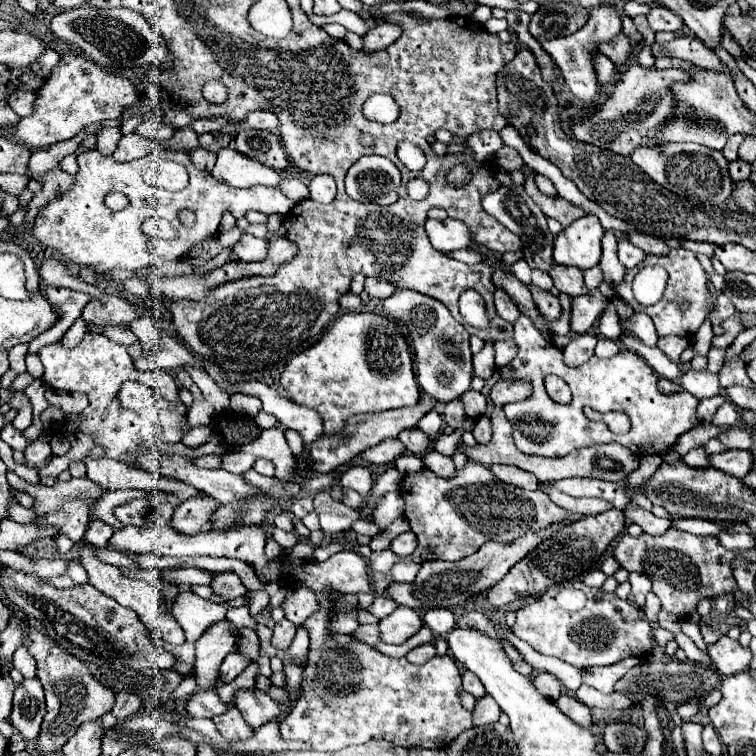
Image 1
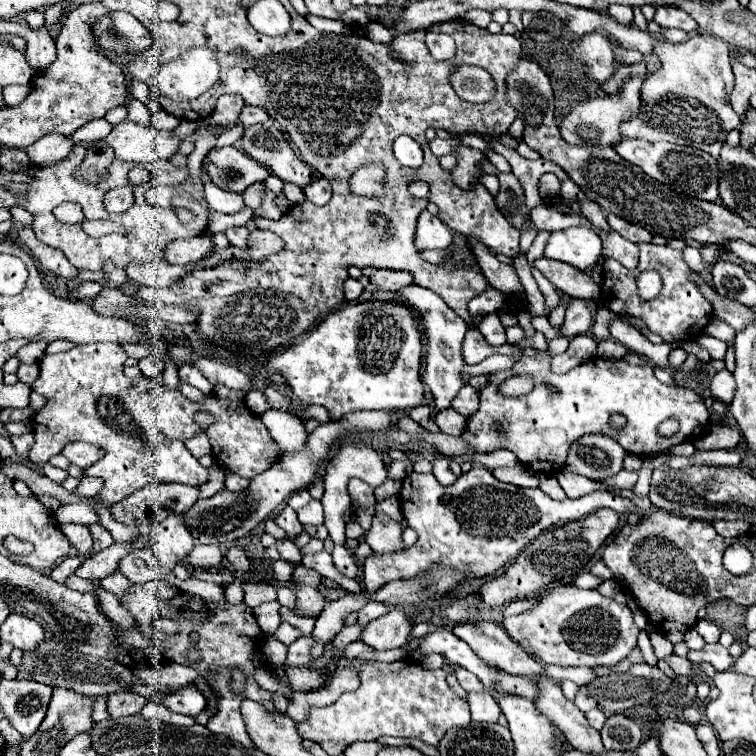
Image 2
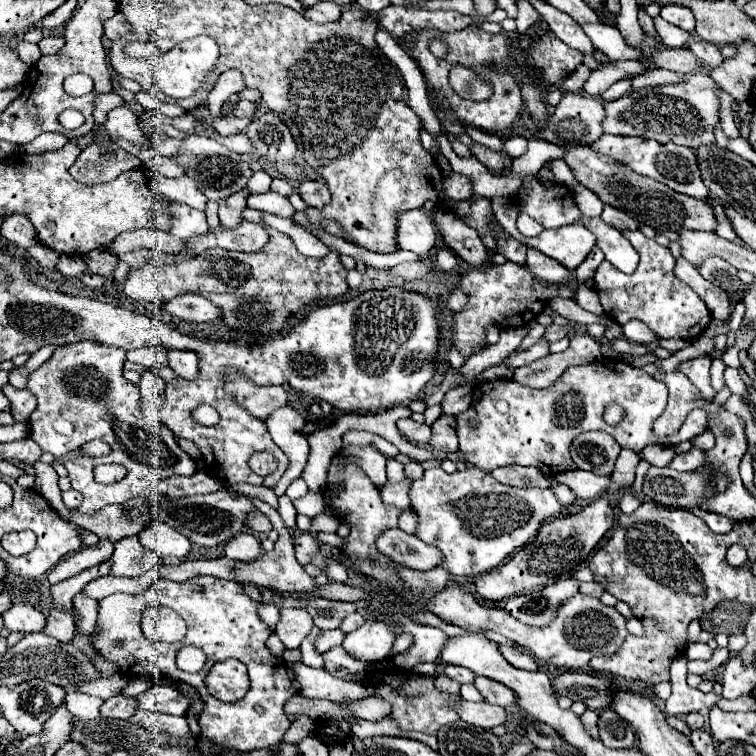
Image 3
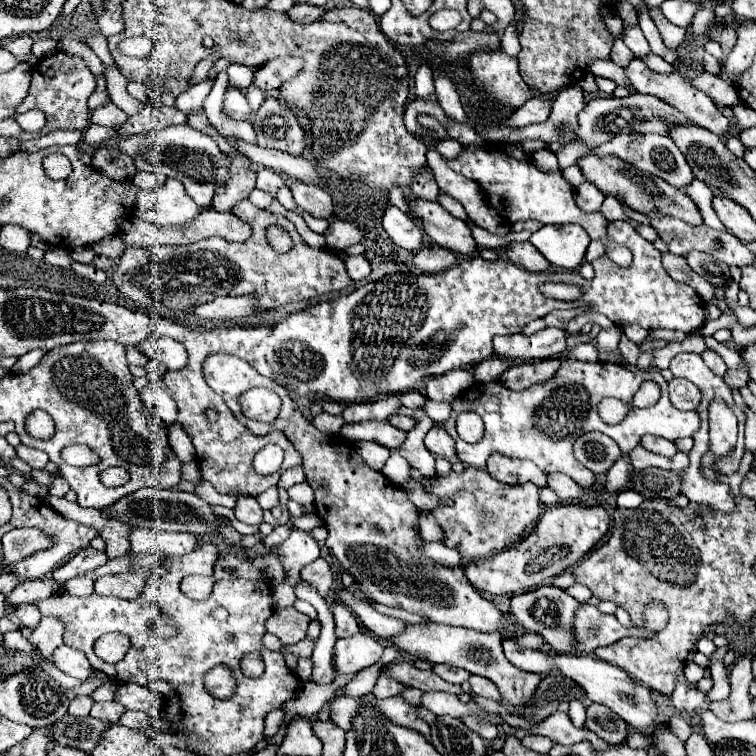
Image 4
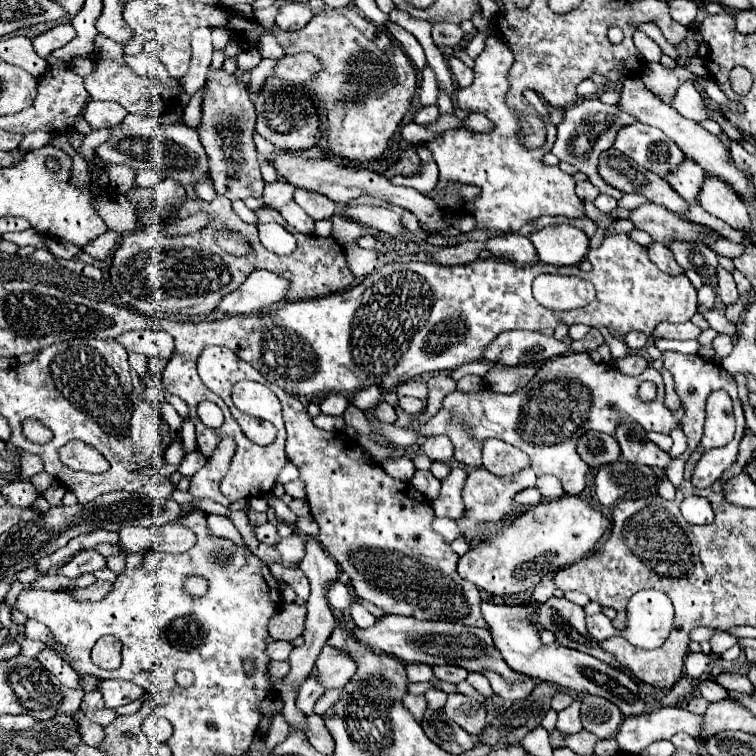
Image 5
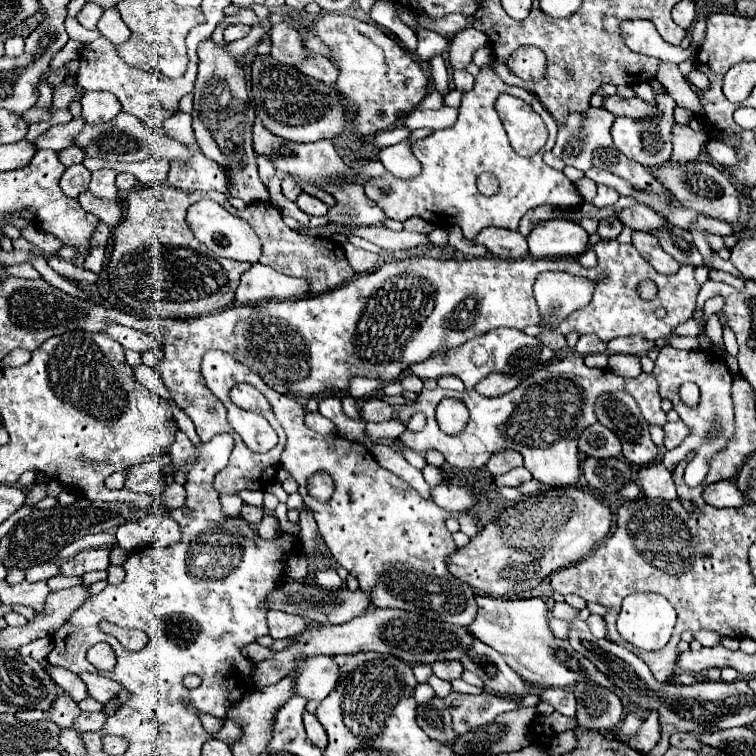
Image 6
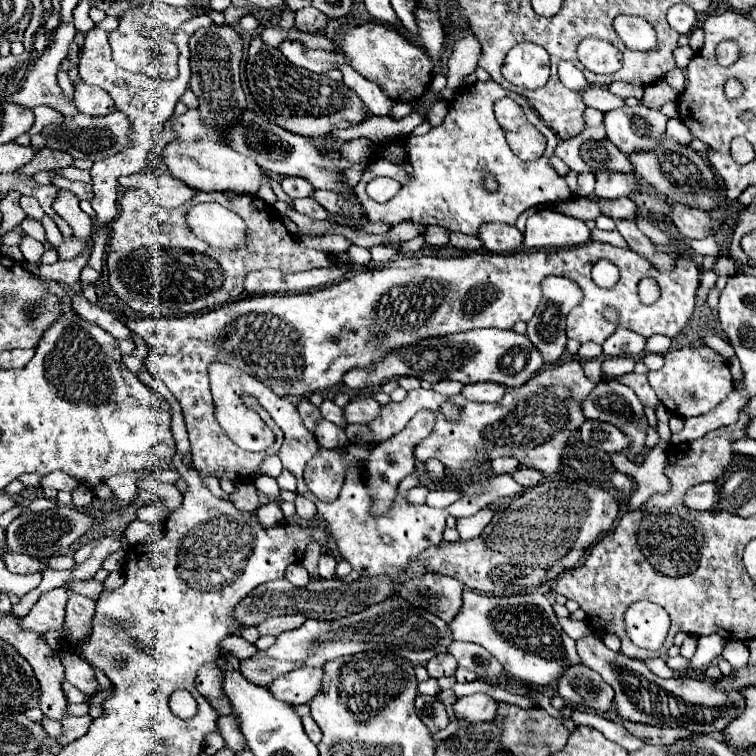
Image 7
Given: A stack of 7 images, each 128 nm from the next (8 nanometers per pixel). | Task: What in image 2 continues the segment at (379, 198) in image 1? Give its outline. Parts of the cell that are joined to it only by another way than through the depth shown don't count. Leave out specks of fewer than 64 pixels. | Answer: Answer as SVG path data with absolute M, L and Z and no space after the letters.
M376 164L358 168L350 180L350 186L360 196L378 196L384 192L384 170Z

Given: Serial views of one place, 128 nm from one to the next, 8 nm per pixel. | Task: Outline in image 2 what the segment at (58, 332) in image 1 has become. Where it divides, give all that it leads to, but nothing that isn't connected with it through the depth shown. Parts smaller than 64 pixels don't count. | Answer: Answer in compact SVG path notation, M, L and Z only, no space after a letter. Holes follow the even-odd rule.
M82 282L76 292L74 292L74 298L76 300L90 300L94 296L98 296L98 292L102 290L104 286L100 282ZM32 342L32 344L26 344L24 348L20 348L20 352L16 354L16 358L22 362L22 364L34 364L42 358L44 350L46 350L48 344L44 342Z

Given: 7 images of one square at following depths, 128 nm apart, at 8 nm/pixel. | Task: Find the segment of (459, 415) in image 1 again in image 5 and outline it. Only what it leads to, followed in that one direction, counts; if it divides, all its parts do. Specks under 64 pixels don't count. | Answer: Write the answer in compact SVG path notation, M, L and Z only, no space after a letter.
M434 436L424 440L422 444L422 452L432 460L432 462L446 462L452 460L452 442L448 440L448 436Z

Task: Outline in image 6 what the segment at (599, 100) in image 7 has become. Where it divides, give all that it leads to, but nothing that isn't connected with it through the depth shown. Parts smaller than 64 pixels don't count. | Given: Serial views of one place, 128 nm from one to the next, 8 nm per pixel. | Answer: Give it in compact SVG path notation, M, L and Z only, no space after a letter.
M606 96L604 98L604 110L612 112L614 116L628 116L628 118L652 118L656 108L648 106L646 102L642 102L638 96L634 98L620 98L620 96Z

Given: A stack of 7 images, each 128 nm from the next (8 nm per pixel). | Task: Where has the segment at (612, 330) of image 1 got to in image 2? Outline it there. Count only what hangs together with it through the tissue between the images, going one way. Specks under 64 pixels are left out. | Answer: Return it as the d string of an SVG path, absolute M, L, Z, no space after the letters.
M600 308L600 310L598 310L596 320L594 320L592 328L590 328L590 332L592 332L592 336L594 336L596 340L606 340L606 338L610 338L608 322L610 322L614 316L616 316L616 314L614 314L614 312L610 312L608 308Z

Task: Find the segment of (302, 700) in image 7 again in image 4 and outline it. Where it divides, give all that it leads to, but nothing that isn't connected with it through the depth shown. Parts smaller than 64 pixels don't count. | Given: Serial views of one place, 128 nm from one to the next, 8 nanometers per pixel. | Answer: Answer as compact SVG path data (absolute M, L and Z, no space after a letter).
M358 632L352 638L336 640L334 644L334 670L340 674L356 674L372 666L384 652L384 646L370 634Z

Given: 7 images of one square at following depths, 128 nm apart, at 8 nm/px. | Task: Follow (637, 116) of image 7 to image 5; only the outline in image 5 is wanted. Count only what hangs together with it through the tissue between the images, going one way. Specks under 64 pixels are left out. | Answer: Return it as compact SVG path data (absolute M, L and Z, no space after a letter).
M640 122L618 130L614 148L662 178L684 160L676 142L672 142L662 130Z

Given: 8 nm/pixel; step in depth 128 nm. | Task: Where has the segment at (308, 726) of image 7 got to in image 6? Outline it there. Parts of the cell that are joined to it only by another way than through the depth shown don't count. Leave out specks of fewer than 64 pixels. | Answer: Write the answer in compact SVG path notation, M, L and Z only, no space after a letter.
M304 712L304 726L306 726L308 738L310 738L320 750L324 750L326 744L328 744L328 740L326 740L326 732L324 732L322 724L316 720L316 716L310 714L310 712Z

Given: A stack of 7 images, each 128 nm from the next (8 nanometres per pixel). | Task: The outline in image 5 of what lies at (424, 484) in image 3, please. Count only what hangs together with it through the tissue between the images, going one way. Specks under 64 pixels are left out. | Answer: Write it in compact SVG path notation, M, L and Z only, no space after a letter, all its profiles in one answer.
M474 468L468 472L466 484L462 488L462 498L466 504L466 518L458 520L460 526L460 536L466 538L468 542L474 542L474 538L484 536L484 530L488 530L488 526L492 524L508 524L508 518L494 518L494 512L510 512L512 504L514 504L514 494L524 490L524 488L532 488L536 482L536 474L532 468L524 468L512 476L494 476L492 472L488 472L486 468Z

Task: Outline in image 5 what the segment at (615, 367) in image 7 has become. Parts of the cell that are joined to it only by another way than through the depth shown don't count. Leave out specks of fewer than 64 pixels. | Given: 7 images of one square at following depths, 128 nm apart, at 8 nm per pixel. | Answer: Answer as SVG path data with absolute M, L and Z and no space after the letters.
M632 352L632 354L624 356L624 358L618 358L618 360L614 362L614 366L616 366L620 372L628 374L628 376L638 376L638 374L642 374L644 368L648 366L648 360L646 360L644 356L640 356L640 354Z

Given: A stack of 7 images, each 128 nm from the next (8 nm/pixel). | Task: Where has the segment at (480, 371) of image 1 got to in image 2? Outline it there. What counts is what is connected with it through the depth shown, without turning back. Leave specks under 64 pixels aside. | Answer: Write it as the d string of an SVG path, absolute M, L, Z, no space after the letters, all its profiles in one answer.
M488 314L482 322L480 322L480 332L486 338L488 344L492 346L500 346L506 343L505 328L502 325L498 314Z

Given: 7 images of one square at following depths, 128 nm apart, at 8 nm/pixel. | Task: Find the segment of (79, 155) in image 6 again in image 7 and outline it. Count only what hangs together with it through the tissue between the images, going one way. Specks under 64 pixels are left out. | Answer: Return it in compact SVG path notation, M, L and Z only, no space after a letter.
M42 148L36 152L36 156L32 158L32 162L24 168L18 170L20 176L34 176L36 172L42 170L60 170L60 168L68 168L74 162L72 156L66 156L64 152L58 150L50 150L50 148Z

